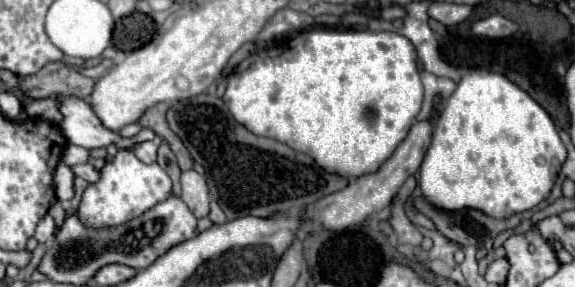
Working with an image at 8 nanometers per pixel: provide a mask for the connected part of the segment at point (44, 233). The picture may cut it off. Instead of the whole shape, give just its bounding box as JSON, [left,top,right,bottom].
[35,215,55,243]

